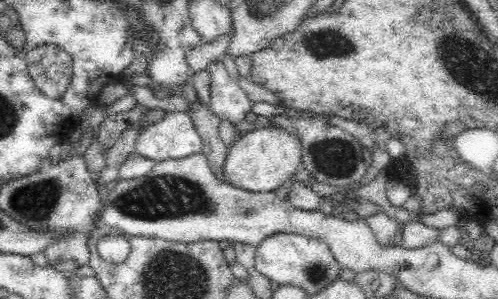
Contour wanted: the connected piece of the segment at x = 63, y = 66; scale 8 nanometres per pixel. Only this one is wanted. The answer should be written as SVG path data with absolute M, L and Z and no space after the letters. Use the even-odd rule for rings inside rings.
M42 45L27 53L27 71L45 96L58 99L72 82L72 56L55 45Z

